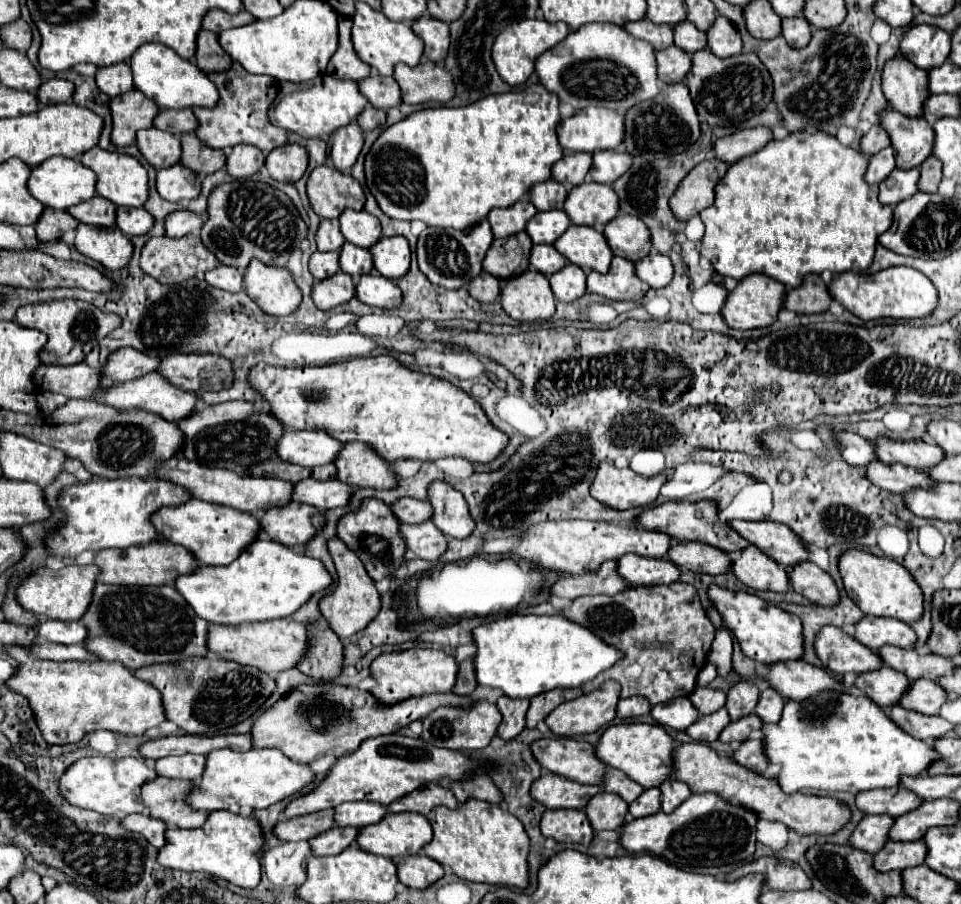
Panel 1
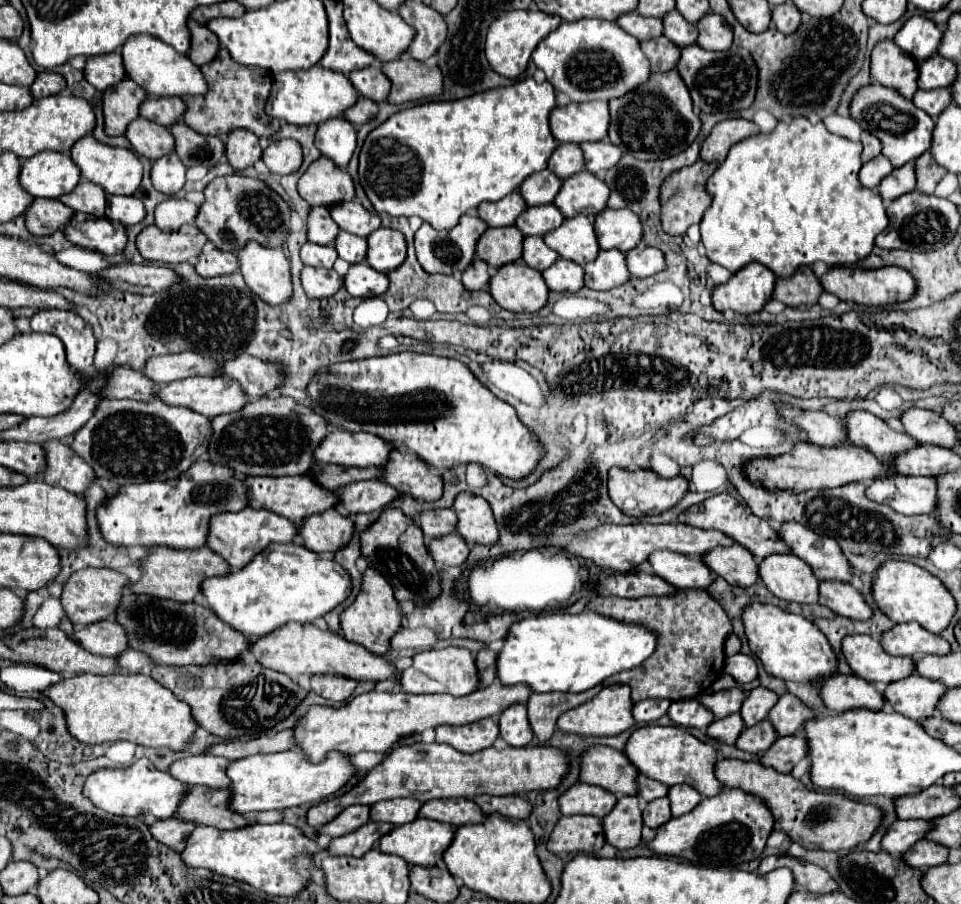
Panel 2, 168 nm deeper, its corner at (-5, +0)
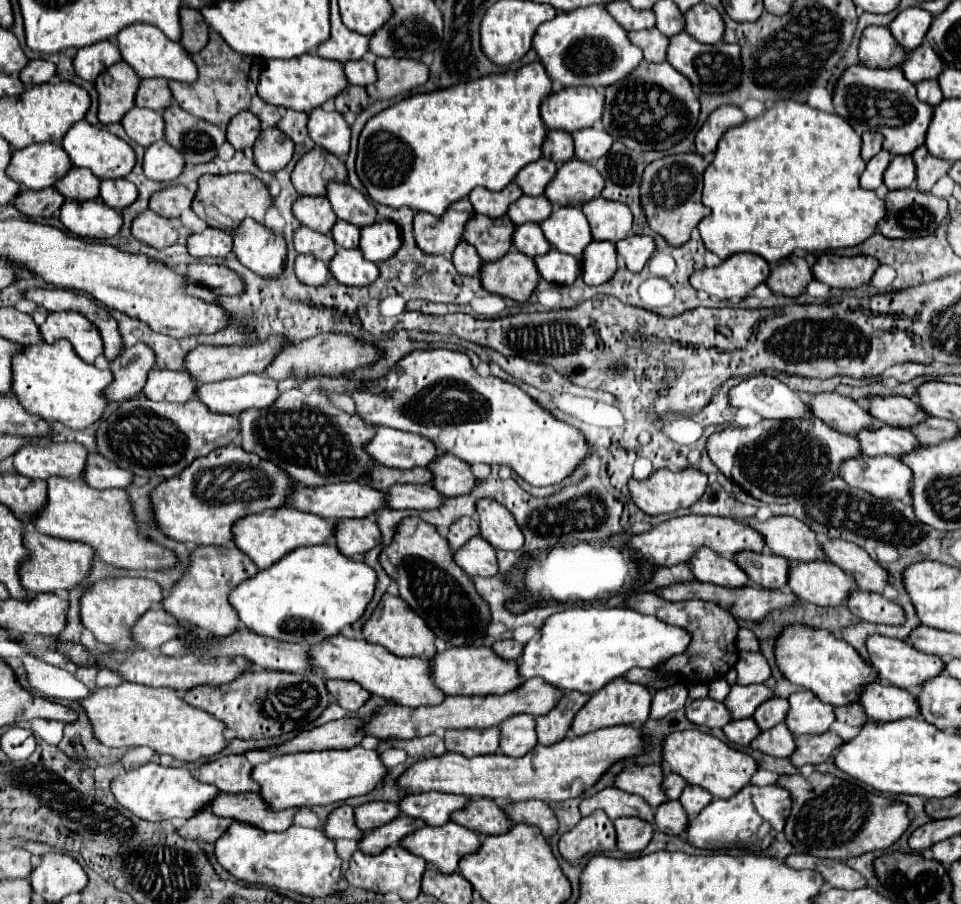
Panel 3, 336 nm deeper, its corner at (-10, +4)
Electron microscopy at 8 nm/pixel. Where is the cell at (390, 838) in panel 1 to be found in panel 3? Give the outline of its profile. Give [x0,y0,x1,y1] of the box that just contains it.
[402,821,480,873]

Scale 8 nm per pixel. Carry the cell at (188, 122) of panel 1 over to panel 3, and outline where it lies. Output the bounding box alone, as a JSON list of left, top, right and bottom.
[134,79,172,111]

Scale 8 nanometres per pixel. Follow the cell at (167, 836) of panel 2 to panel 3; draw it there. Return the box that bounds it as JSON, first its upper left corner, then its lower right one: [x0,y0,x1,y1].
[178,809,236,843]

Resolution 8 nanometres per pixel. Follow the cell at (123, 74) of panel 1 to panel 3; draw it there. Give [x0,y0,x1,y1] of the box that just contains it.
[74,41,122,81]

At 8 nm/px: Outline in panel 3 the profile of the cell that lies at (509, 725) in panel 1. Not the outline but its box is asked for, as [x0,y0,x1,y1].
[500,715,536,757]

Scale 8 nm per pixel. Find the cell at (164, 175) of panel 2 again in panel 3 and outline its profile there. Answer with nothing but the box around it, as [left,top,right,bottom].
[142,139,184,181]

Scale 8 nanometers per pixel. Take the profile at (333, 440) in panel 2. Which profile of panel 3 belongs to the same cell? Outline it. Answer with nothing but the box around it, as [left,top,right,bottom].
[368,427,438,469]

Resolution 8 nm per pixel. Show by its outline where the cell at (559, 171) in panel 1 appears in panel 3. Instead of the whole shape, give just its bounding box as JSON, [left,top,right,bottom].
[542,131,574,163]

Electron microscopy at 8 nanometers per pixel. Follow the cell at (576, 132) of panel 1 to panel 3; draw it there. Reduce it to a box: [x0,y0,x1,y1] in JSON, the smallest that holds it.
[540,87,604,133]

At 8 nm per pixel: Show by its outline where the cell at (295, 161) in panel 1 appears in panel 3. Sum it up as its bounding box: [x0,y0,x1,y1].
[254,129,292,171]

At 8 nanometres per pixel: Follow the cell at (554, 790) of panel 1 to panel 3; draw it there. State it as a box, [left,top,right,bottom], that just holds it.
[580,787,654,823]

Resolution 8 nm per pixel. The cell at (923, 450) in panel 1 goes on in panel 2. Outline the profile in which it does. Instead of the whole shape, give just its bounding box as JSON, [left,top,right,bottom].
[843,411,919,457]

